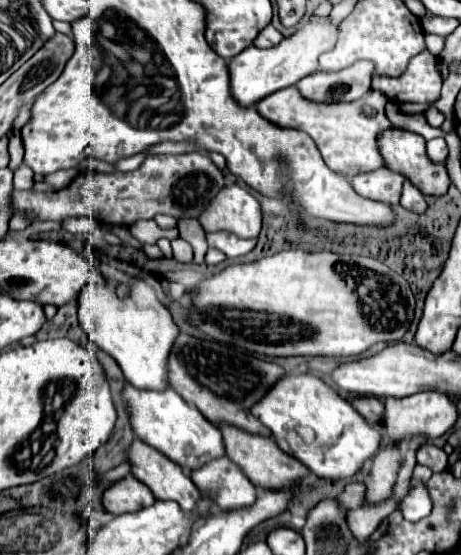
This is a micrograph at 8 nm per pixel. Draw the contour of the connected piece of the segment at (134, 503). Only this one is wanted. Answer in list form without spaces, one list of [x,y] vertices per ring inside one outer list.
[[[125,475],[123,479],[115,481],[101,499],[105,511],[113,515],[123,515],[123,513],[135,513],[143,507],[149,507],[155,503],[153,493],[149,487],[145,487],[139,479],[133,475]]]

